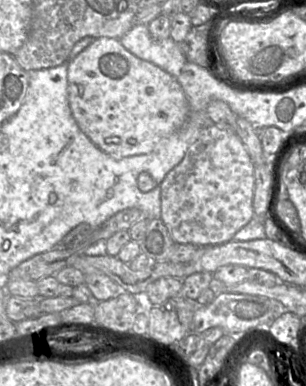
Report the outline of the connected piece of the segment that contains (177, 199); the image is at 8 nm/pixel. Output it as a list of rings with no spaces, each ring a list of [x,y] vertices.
[[[210,123],[188,148],[183,160],[161,183],[161,217],[171,239],[179,244],[213,246],[226,243],[255,215],[253,194],[255,186],[254,163],[235,132],[228,132]]]

